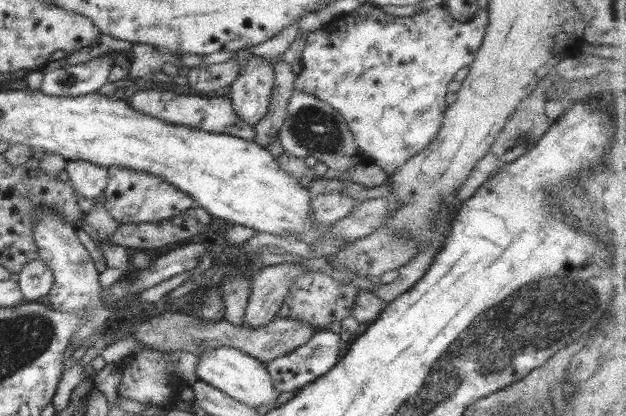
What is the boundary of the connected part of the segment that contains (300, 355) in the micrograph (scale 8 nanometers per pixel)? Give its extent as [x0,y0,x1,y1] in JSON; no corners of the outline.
[265,329,340,395]

